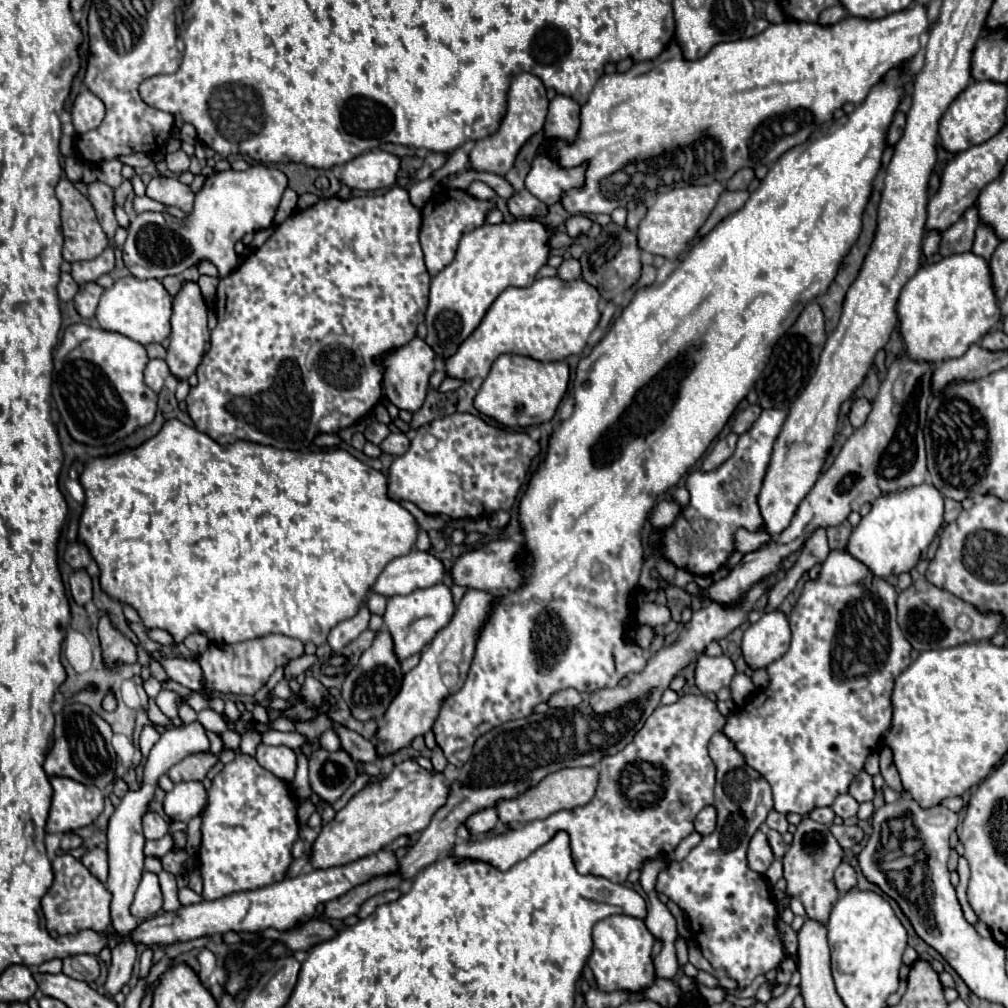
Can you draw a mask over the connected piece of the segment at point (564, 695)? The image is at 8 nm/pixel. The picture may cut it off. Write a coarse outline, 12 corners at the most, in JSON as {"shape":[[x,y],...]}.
{"shape":[[573,688],[549,698],[549,706],[575,708],[581,694]]}

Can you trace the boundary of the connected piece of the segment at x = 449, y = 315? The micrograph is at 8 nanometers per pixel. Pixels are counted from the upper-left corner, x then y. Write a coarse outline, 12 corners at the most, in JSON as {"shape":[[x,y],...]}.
{"shape":[[483,224],[431,280],[437,364],[505,288],[533,284],[553,230]]}

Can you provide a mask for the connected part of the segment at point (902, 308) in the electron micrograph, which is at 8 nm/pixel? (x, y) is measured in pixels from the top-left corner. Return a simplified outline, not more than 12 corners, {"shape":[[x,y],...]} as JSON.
{"shape":[[989,262],[923,266],[897,318],[913,362],[963,356],[999,322]]}

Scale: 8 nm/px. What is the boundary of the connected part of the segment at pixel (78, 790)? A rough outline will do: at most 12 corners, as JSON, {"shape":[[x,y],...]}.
{"shape":[[53,776],[47,832],[73,832],[103,812],[103,792]]}

